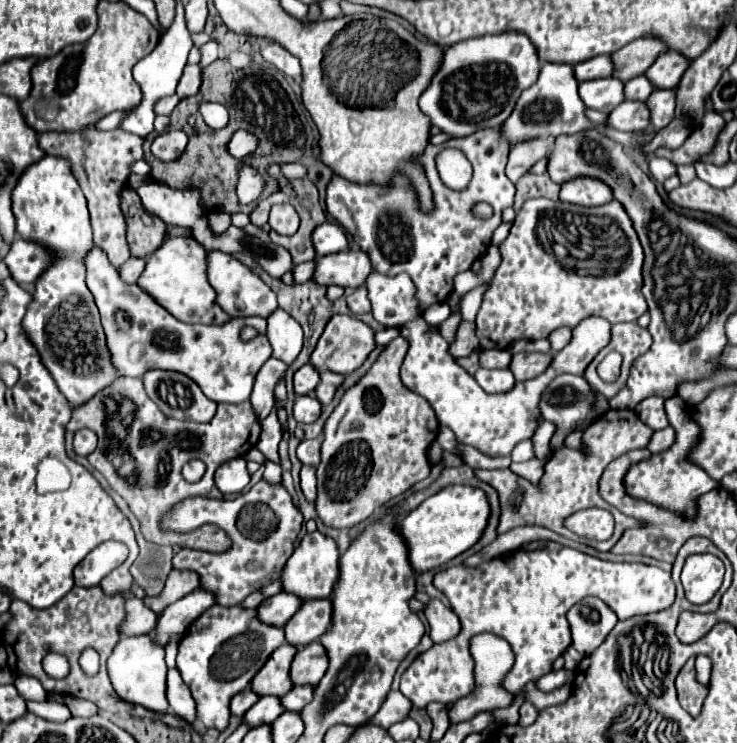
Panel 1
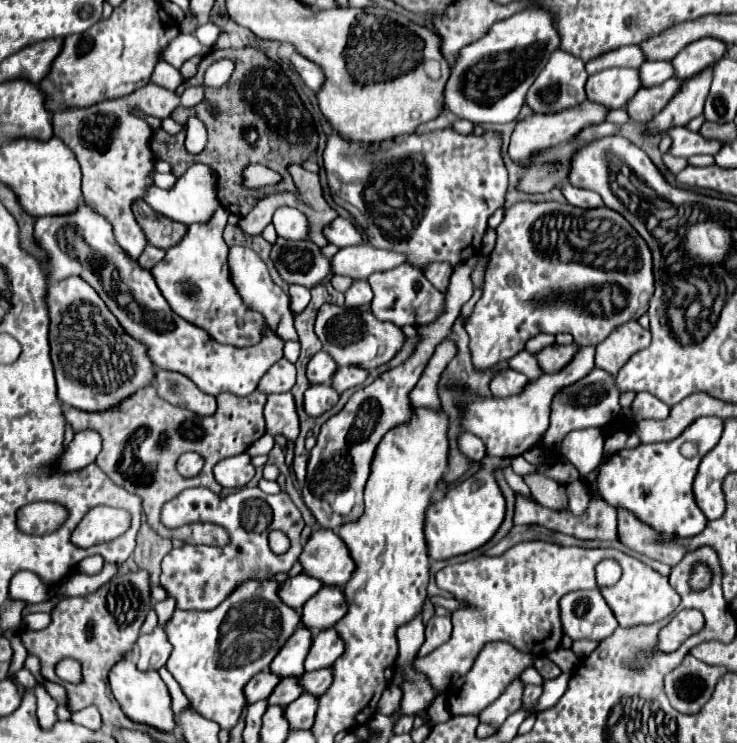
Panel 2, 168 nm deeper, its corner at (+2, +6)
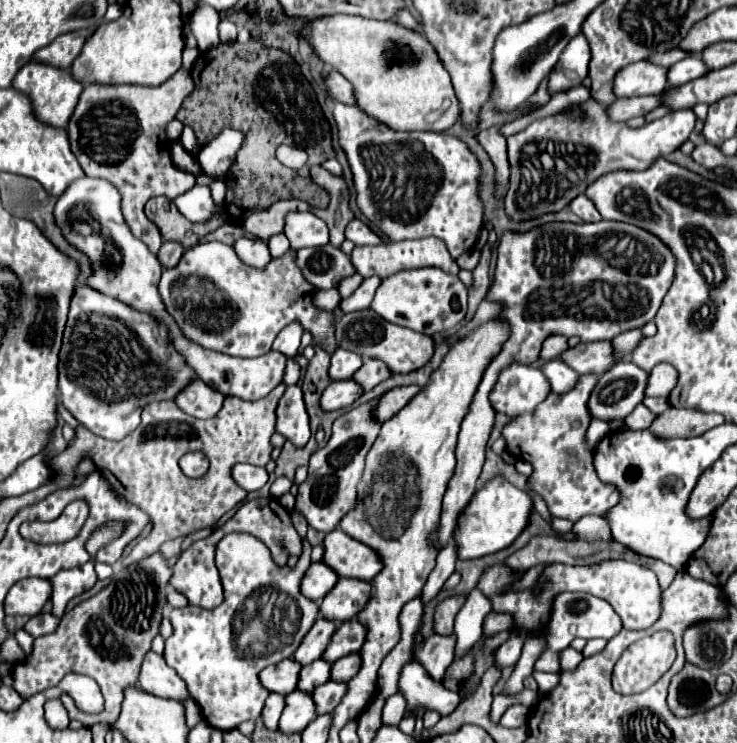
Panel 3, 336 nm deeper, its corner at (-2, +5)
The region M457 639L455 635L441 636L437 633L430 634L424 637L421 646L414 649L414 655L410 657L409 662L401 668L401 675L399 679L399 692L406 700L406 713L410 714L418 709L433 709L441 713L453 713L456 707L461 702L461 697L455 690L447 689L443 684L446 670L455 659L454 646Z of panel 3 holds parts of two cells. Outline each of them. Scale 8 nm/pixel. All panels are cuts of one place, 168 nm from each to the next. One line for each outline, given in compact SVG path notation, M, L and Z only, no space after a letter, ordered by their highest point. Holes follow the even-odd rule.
M437 633L424 637L421 646L414 649L414 657L419 660L427 673L439 682L443 682L446 670L455 659L454 646L457 639L455 635L441 636Z
M414 656L401 668L399 692L406 700L406 713L418 709L433 709L441 713L453 713L461 702L455 690L447 689L443 682L435 680Z

